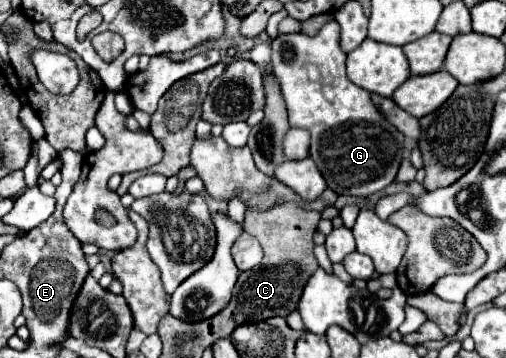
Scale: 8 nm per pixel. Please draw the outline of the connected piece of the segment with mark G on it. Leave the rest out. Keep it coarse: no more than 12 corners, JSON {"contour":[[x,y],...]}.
{"contour":[[336,21],[272,41],[290,127],[332,191],[396,179],[404,135],[346,77]]}

